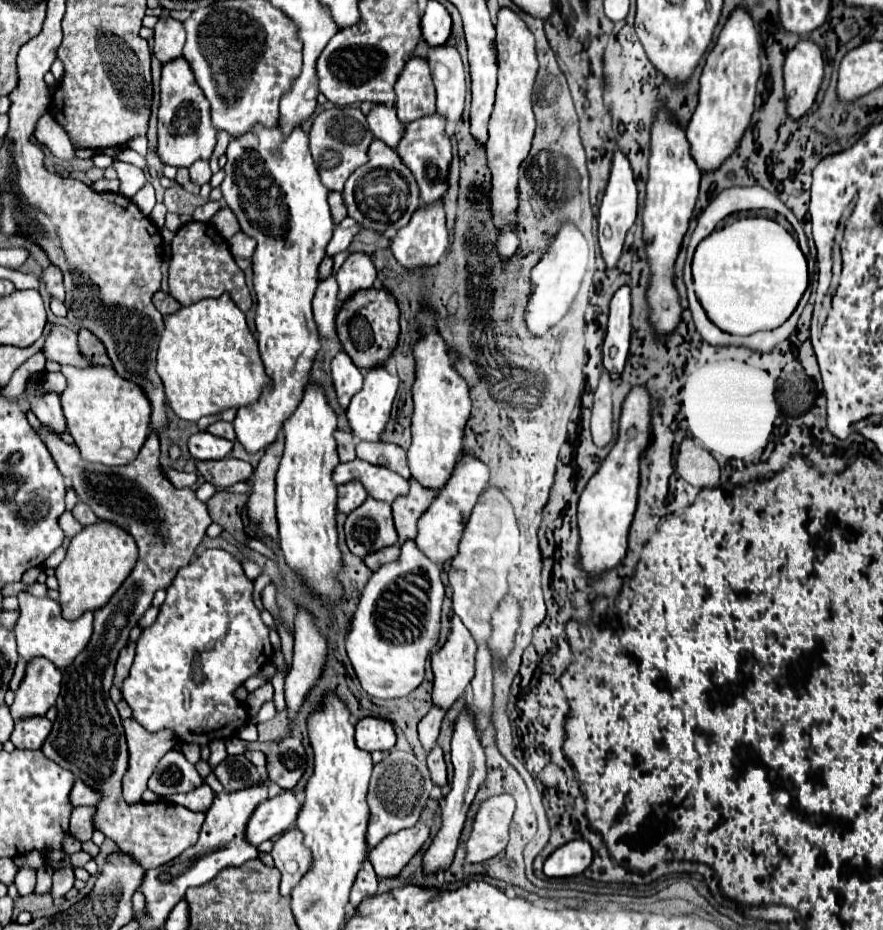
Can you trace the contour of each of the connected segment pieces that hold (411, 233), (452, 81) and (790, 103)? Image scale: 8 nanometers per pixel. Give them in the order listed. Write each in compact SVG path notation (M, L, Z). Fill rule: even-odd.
M435 202L427 208L419 208L413 218L409 220L407 226L403 226L397 236L391 242L391 252L395 256L395 260L407 270L407 272L415 272L419 268L431 268L435 266L443 254L445 248L449 244L447 238L447 228L445 228L445 212L443 212L443 202Z
M431 46L427 62L431 66L433 82L437 88L437 114L455 124L463 114L467 88L461 56L455 46Z
M809 38L801 40L785 60L785 104L787 114L799 120L813 104L821 80L823 80L823 56L821 48Z

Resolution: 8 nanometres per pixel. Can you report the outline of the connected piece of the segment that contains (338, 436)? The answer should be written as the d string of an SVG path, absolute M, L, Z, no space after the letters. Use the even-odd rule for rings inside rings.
M335 430L335 442L337 442L337 454L339 454L339 462L349 462L355 458L355 444L357 440L349 434L349 432L341 432Z

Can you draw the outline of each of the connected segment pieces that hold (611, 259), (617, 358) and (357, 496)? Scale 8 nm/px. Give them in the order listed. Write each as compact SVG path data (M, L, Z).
M615 150L611 174L609 174L609 184L607 184L607 190L605 190L601 208L599 208L599 246L603 252L603 260L609 268L617 264L617 260L623 252L625 234L633 226L635 218L637 218L637 188L635 188L631 164L621 150Z
M623 286L611 300L609 326L603 340L603 366L609 372L611 380L617 380L623 372L629 352L631 336L631 290Z
M361 482L341 484L341 486L337 486L337 494L339 494L337 496L337 510L343 514L349 514L355 508L359 508L365 502L365 498L369 496Z

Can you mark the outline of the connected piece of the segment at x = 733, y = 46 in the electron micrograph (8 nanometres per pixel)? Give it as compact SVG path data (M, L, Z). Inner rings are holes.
M733 10L723 26L715 48L709 52L703 74L699 104L687 126L689 152L701 174L717 170L739 146L745 130L751 124L755 84L761 74L759 64L759 34L747 10Z

